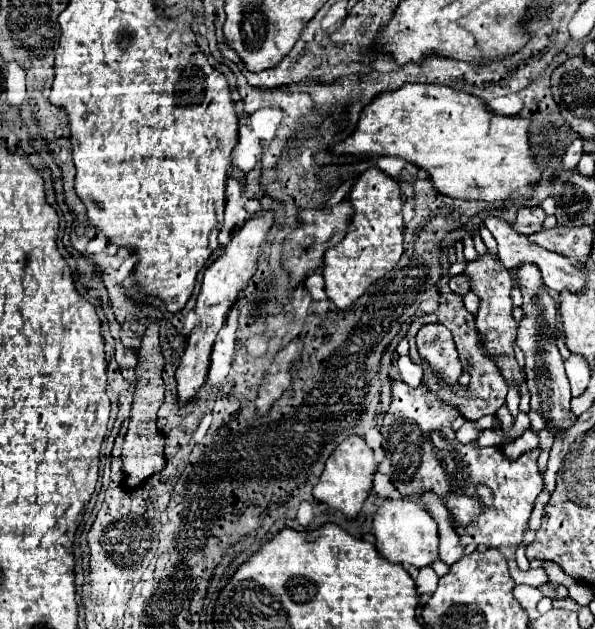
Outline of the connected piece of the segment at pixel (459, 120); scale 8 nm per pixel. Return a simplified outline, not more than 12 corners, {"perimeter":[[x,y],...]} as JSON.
{"perimeter":[[440,84],[370,102],[336,154],[460,200],[532,198],[530,120]]}

